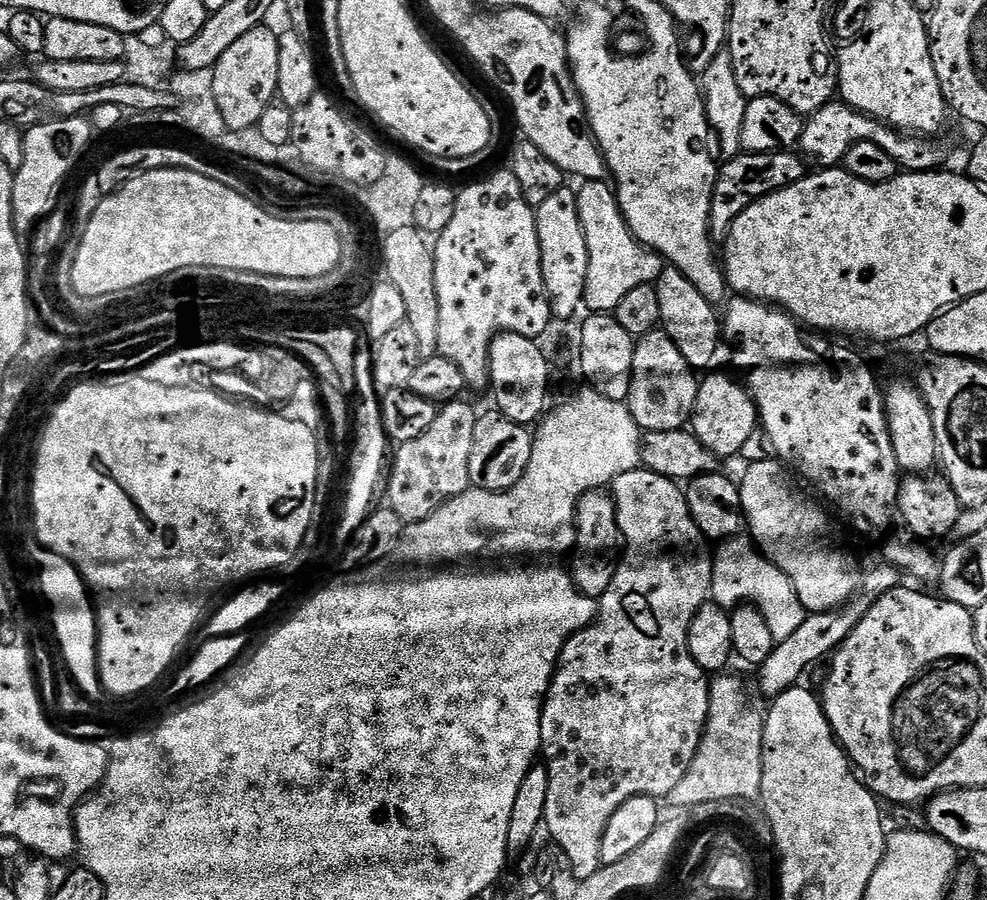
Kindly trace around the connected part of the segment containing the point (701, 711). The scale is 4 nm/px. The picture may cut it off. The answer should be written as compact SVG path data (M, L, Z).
M641 466L629 472L623 472L617 480L613 480L610 485L610 495L616 502L622 540L626 545L623 549L624 561L621 564L619 561L614 572L614 579L610 582L610 590L606 590L606 594L598 601L596 619L580 632L575 632L566 642L560 660L556 663L556 672L552 675L552 685L548 687L548 696L544 699L544 709L540 719L542 760L550 778L550 790L546 790L546 814L543 827L546 832L548 828L553 842L564 851L564 856L568 859L568 868L576 875L577 881L590 878L602 866L602 834L606 834L606 822L610 822L614 810L618 810L618 806L622 806L626 798L635 796L667 798L674 790L674 786L682 782L686 770L690 770L690 762L694 762L696 752L700 749L700 740L708 727L708 707L710 706L709 677L691 656L688 635L692 619L710 600L713 557L704 553L706 544L690 514L685 489L677 481Z

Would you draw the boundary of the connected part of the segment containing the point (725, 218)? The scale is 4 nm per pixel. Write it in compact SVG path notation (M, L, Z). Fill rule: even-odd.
M785 150L783 152L744 152L732 159L725 159L719 165L716 174L716 185L712 195L710 206L709 232L713 241L720 242L728 235L728 227L756 200L776 192L780 188L790 186L798 182L806 175L805 161L795 151Z

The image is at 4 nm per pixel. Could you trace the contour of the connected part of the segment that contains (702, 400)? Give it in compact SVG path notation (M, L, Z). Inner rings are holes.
M708 376L699 381L696 389L696 408L692 411L690 431L716 457L736 456L758 432L758 413L752 393L743 383L728 376Z

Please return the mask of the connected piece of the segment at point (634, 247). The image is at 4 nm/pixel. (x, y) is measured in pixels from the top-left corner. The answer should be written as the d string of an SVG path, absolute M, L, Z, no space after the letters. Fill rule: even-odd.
M584 180L580 186L575 189L578 222L582 222L582 234L586 234L586 254L590 254L583 307L592 314L612 314L629 290L643 284L655 285L656 279L665 270L666 261L634 238L611 183Z

